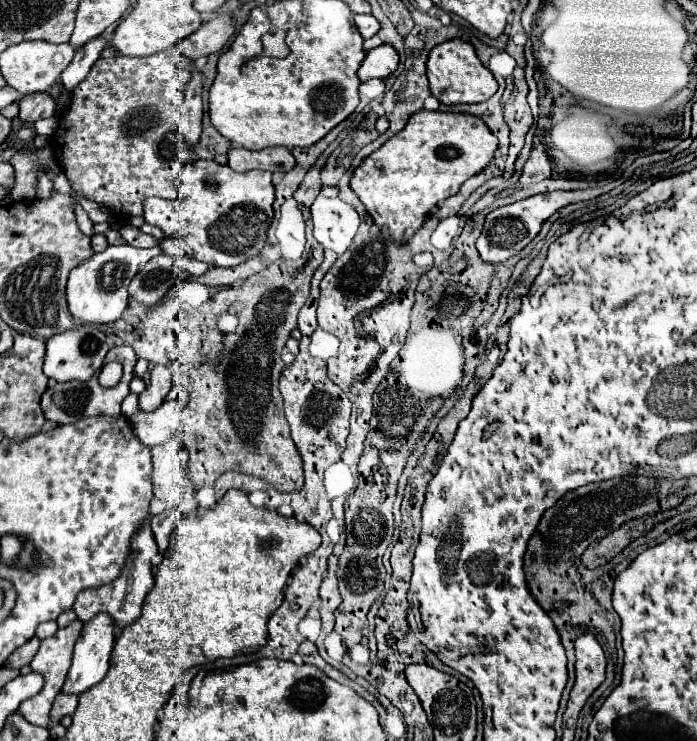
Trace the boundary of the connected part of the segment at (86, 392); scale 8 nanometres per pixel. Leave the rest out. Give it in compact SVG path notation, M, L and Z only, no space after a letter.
M114 346L106 354L106 362L112 362L112 360L116 360L116 362L120 362L124 366L124 376L122 376L120 384L114 386L114 388L102 388L98 384L98 374L92 376L88 382L72 380L72 382L64 382L64 384L62 382L50 384L46 388L46 392L44 392L44 396L42 396L42 412L44 412L46 420L50 420L54 424L70 424L70 422L76 422L76 420L88 418L88 416L118 416L124 398L130 394L128 384L132 380L136 354L128 346Z

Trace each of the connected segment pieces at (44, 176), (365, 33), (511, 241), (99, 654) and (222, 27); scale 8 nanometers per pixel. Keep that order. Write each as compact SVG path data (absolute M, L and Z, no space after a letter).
M38 168L38 188L36 198L48 198L52 194L52 180L48 178L48 172L44 168Z
M366 14L366 16L354 16L354 22L356 22L356 28L358 28L358 32L362 34L364 40L372 38L372 36L380 30L380 24L378 24L378 20L376 20L372 14Z
M588 188L588 190L574 190L574 192L550 192L550 194L538 194L520 202L514 202L510 206L502 206L492 210L486 216L482 234L476 242L476 248L480 252L480 258L488 264L502 264L506 260L510 260L512 256L520 254L540 232L542 224L560 208L574 204L574 202L584 202L584 200L592 200L600 194L604 194L606 188Z
M98 614L84 624L74 646L72 666L62 686L64 694L82 694L98 684L108 672L108 660L114 646L114 626L110 616Z
M216 16L204 22L194 34L182 40L182 54L190 60L198 60L202 56L216 54L224 48L224 44L234 34L234 24L230 16Z

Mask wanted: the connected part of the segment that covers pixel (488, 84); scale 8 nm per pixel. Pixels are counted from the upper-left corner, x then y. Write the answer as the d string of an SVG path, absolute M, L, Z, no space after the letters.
M454 38L450 42L438 44L430 56L428 56L428 80L432 96L436 96L442 104L476 104L488 100L496 90L498 82L492 76L492 72L480 62L476 56L476 50L470 42L464 42L460 38Z

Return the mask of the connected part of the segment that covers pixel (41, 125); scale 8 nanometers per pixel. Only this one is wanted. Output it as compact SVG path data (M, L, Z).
M52 116L52 118L46 118L46 120L38 120L34 124L34 128L36 128L36 134L40 134L40 136L52 136L58 128L58 118Z

